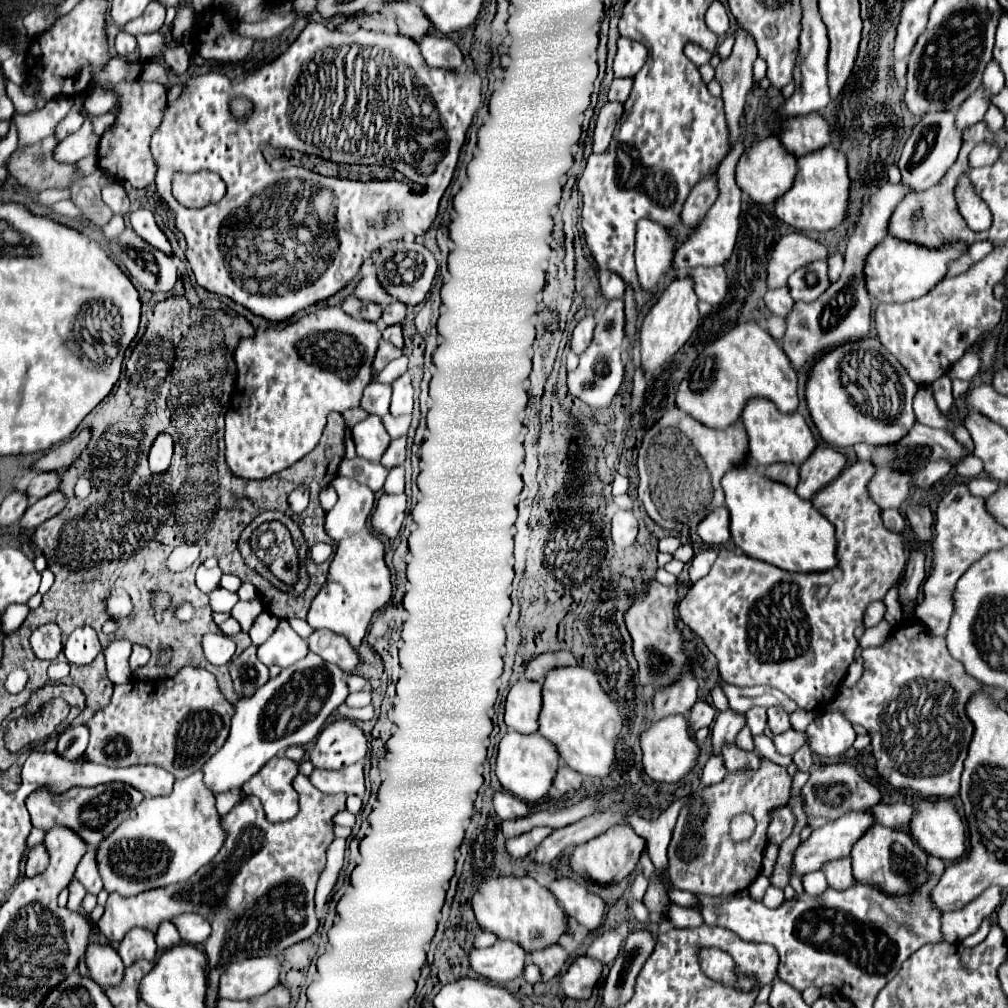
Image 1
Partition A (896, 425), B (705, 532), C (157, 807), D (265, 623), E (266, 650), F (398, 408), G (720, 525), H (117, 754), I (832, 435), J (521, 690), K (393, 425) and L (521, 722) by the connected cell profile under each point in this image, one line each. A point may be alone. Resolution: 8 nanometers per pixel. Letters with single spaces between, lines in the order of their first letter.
A I
B G
C
D
E
F
H
J L
K

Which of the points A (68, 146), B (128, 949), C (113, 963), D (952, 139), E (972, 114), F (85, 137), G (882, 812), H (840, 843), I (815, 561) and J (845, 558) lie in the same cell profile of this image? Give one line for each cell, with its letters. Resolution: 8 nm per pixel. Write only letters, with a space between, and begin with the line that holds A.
A F
B
C
D
E
G
H
I
J

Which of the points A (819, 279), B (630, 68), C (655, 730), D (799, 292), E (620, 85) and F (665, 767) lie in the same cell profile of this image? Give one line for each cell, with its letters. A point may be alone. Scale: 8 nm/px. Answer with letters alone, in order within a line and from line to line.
A D
B
C F
E

